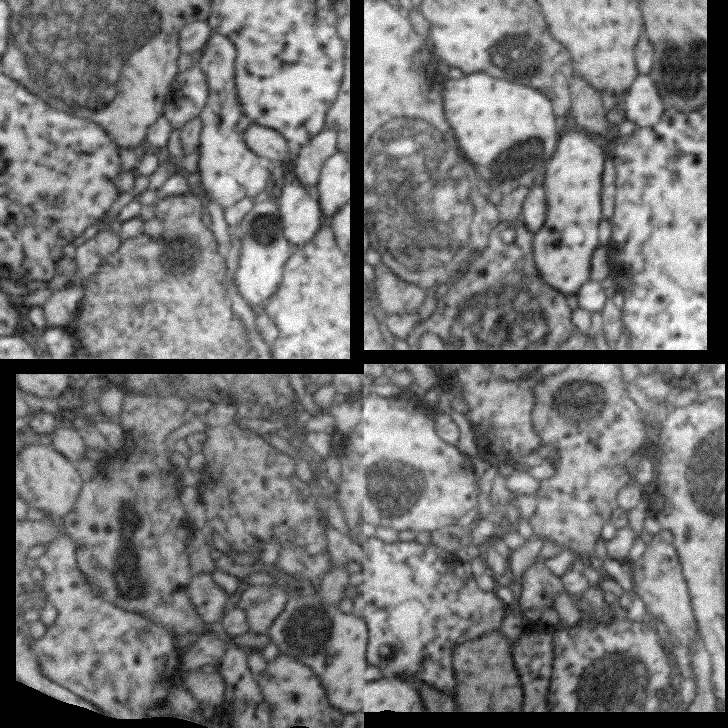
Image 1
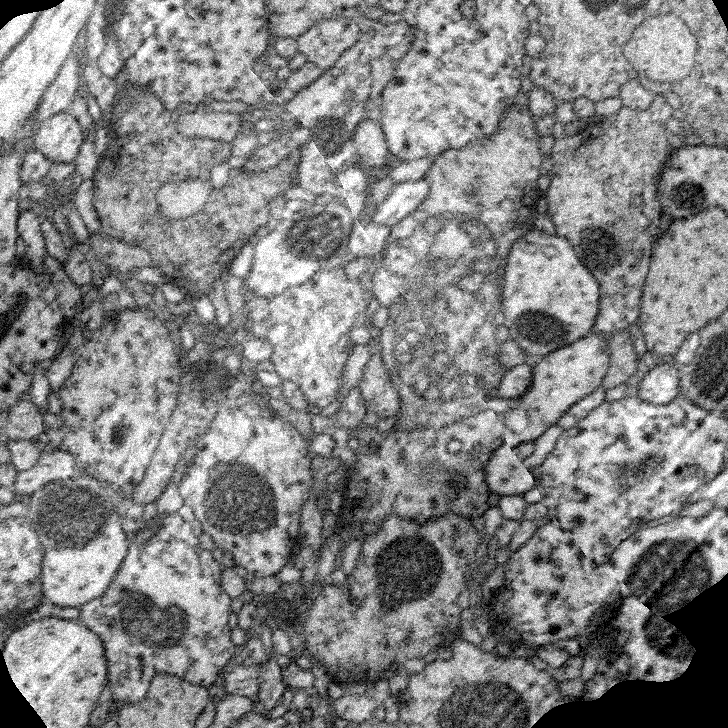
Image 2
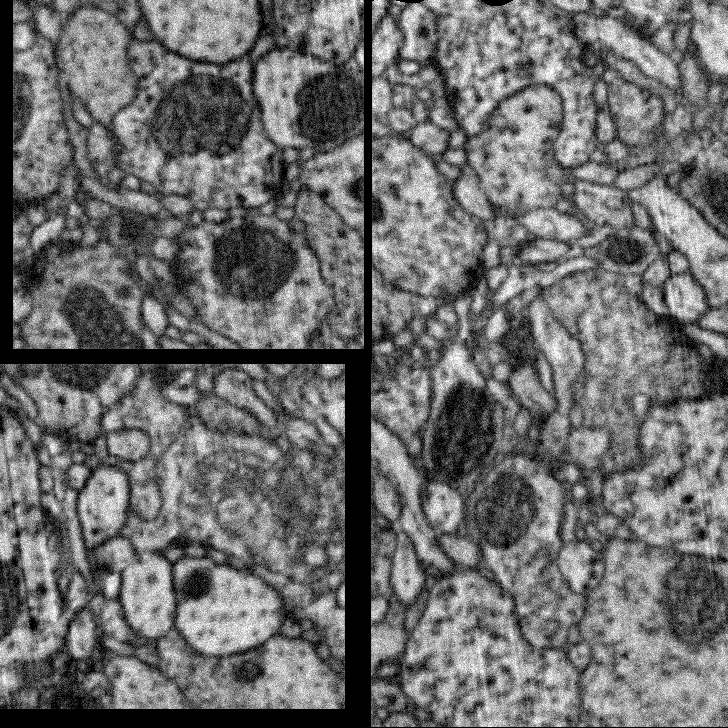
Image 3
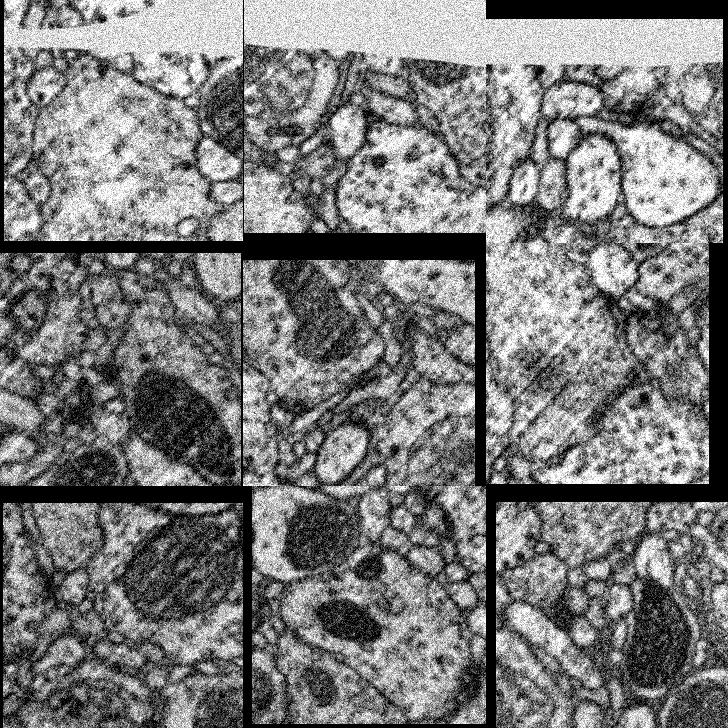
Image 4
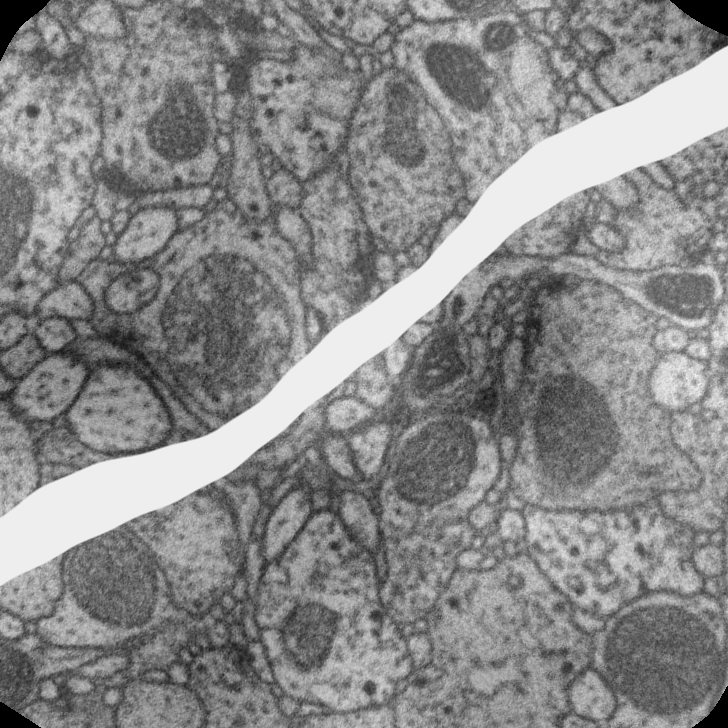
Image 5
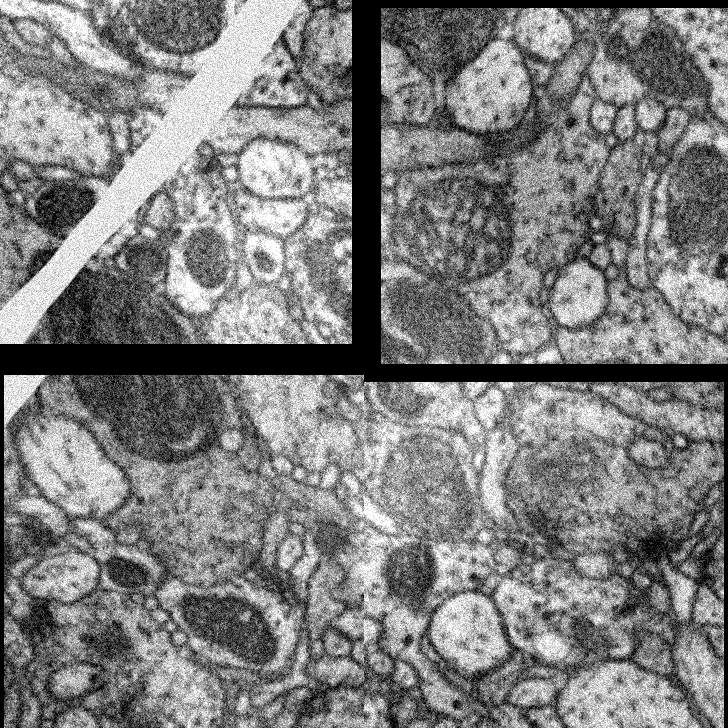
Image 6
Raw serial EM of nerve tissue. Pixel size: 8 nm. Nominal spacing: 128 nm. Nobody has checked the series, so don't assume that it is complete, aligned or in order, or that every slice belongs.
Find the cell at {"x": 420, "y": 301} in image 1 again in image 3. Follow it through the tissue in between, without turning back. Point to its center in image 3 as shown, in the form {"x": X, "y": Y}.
{"x": 211, "y": 410}

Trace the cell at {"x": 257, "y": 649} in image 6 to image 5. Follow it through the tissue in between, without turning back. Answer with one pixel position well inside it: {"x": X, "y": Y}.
{"x": 662, "y": 232}

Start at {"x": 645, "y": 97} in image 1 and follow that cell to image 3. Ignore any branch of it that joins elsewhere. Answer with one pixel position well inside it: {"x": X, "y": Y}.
{"x": 81, "y": 633}

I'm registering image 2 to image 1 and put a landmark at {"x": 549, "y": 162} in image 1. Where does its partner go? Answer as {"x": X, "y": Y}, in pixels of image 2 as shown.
{"x": 553, "y": 351}

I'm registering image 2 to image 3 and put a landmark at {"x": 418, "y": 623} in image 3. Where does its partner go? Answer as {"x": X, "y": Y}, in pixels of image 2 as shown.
{"x": 459, "y": 150}

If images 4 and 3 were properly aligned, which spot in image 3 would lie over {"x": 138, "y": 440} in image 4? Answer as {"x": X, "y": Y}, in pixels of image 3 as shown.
{"x": 677, "y": 211}

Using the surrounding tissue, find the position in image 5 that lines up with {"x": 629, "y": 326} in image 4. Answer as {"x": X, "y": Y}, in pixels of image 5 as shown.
{"x": 671, "y": 422}

